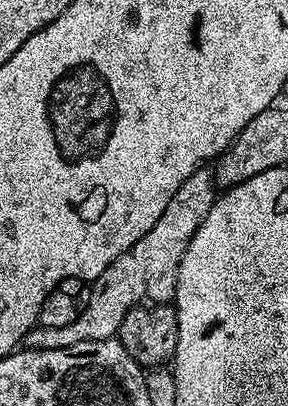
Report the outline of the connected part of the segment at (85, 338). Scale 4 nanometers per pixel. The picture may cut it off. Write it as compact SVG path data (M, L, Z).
M208 169L195 171L183 185L179 192L171 196L163 216L155 220L151 232L147 232L119 260L115 260L109 267L93 279L89 291L91 300L87 300L87 308L67 328L47 328L40 324L29 331L23 339L24 345L31 350L54 350L67 348L71 344L80 342L105 342L116 335L119 324L123 324L123 316L142 304L169 304L177 291L179 280L179 264L183 260L183 252L187 252L187 244L191 244L191 236L203 224L203 216L211 212L211 204L215 197L213 175Z

